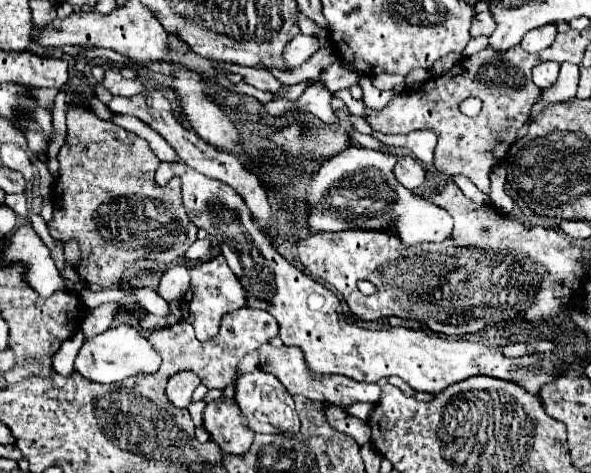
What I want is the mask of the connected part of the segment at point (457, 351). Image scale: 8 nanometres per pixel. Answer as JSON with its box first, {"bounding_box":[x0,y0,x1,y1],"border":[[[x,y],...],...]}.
{"bounding_box":[155,160,568,396],"border":[[[180,160],[160,162],[155,174],[157,184],[163,185],[172,177],[180,178],[182,182],[182,202],[190,220],[218,240],[230,270],[238,276],[248,294],[246,304],[268,310],[280,324],[282,342],[302,348],[308,368],[316,374],[344,374],[358,382],[378,382],[384,376],[400,376],[414,390],[428,394],[438,394],[450,384],[470,376],[492,376],[514,382],[532,396],[540,396],[540,390],[552,384],[554,376],[568,372],[556,364],[558,356],[554,352],[508,358],[498,348],[488,348],[470,340],[446,340],[436,334],[408,328],[366,330],[354,322],[348,323],[338,296],[278,254],[270,236],[260,230],[236,190],[220,180],[202,176]]]}

